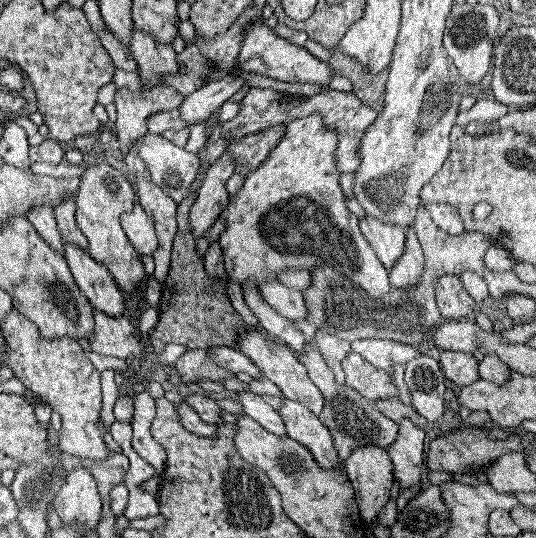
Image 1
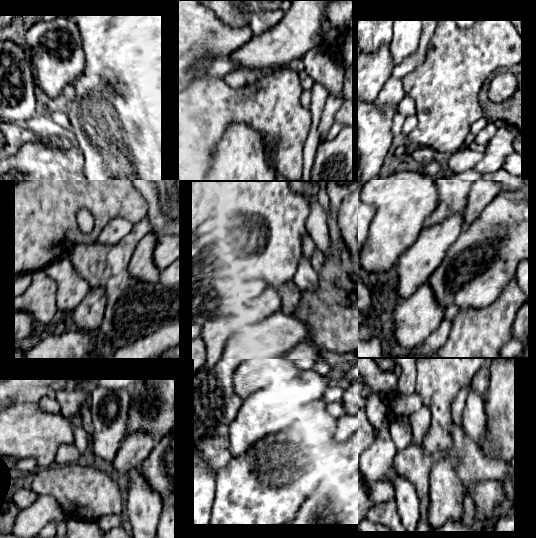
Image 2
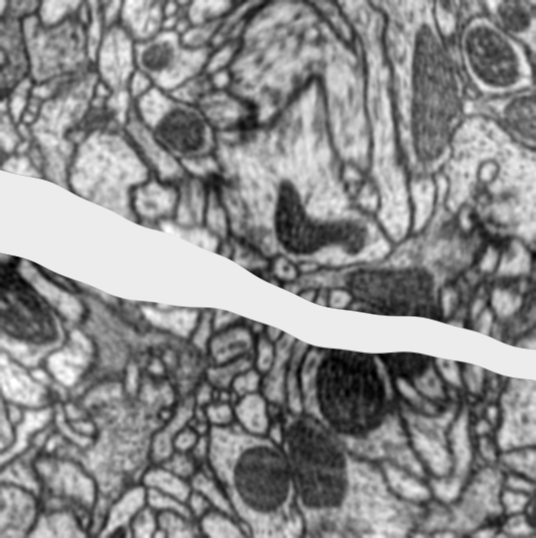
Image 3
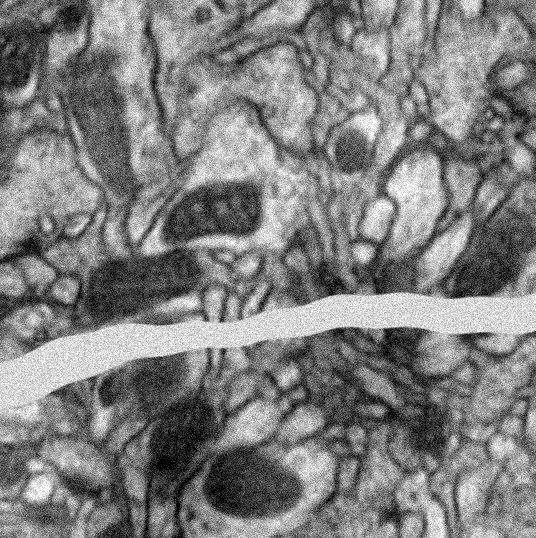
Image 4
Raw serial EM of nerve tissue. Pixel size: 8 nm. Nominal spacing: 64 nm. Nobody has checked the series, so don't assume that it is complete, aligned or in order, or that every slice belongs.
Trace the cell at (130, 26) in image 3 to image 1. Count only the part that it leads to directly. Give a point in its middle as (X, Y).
(154, 14)

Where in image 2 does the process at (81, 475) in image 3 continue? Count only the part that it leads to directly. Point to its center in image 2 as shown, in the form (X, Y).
(447, 493)

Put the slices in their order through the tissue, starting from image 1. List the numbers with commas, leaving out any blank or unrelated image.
1, 2, 4, 3

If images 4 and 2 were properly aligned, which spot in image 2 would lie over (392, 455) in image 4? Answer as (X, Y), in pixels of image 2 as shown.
(359, 425)

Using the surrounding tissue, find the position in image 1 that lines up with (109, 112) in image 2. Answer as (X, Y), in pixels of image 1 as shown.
(427, 90)

